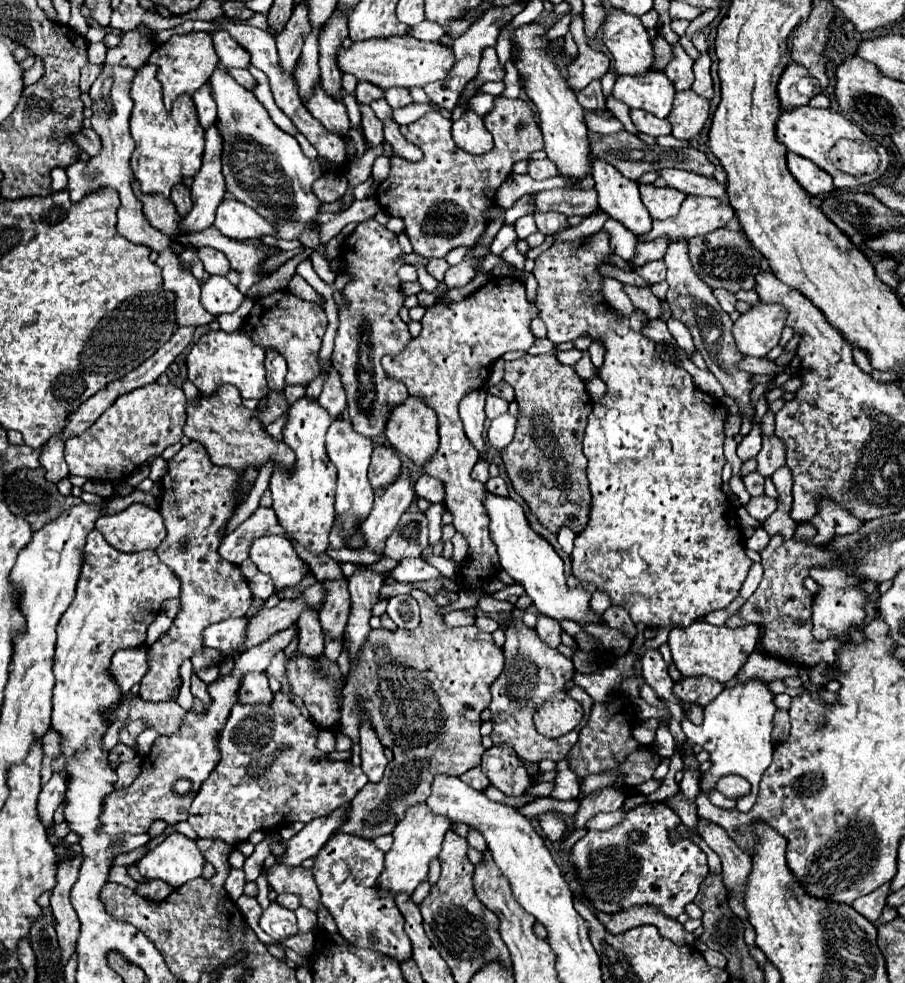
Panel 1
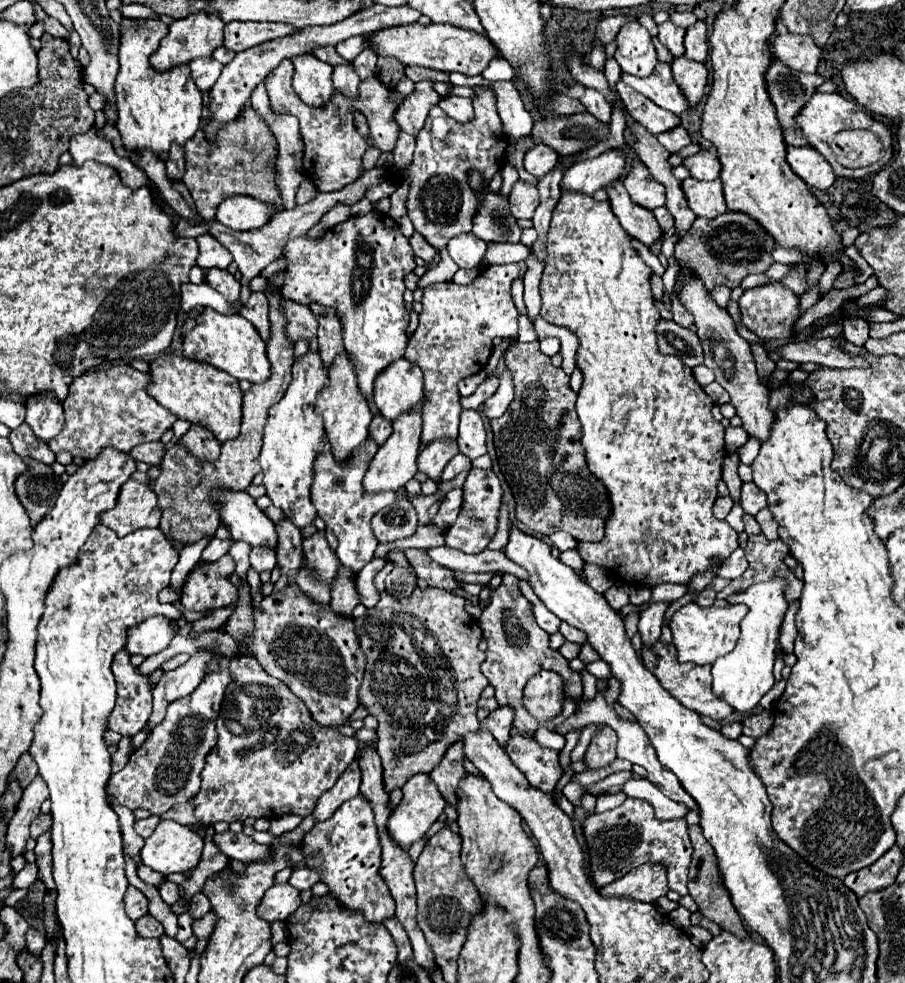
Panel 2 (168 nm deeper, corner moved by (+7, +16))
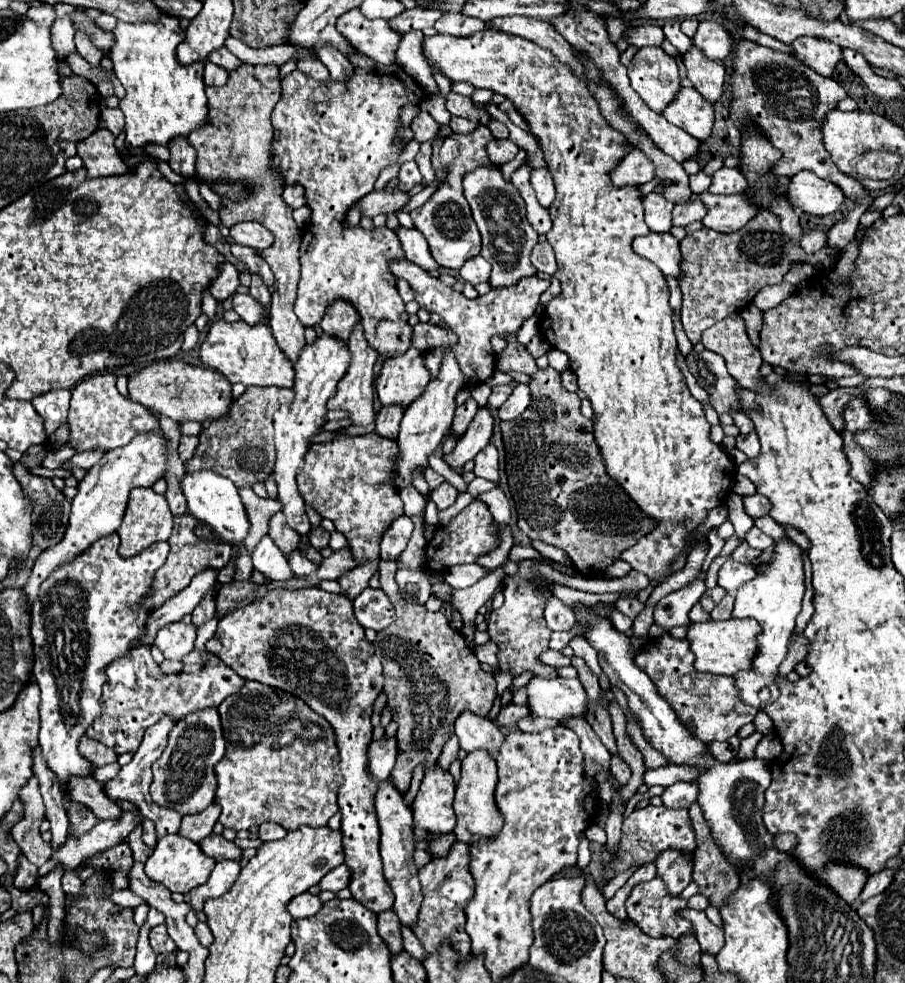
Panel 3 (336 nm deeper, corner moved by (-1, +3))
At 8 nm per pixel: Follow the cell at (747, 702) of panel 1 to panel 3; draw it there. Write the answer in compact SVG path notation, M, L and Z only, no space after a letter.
M792 541L776 543L774 559L768 561L768 567L736 591L732 616L735 618L739 616L739 612L742 612L744 617L756 619L762 627L762 633L756 637L758 649L750 669L738 671L734 675L734 687L738 689L742 703L756 707L758 710L778 699L778 685L776 685L778 667L788 655L788 645L794 633L796 615L802 609L802 597L804 597L804 567L800 553L802 553L800 547Z

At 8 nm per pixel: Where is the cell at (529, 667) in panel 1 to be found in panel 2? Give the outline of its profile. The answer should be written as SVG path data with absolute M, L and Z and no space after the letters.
M510 574L502 576L502 584L492 590L490 602L484 608L482 616L478 618L478 626L488 642L486 660L482 662L480 670L488 678L488 682L494 686L494 690L496 690L494 696L498 700L498 704L514 708L514 712L516 712L514 728L518 732L526 732L528 736L532 736L540 724L534 716L530 716L526 712L526 708L522 704L522 690L524 690L526 682L534 674L538 674L542 668L550 668L556 674L570 674L570 696L576 700L582 694L580 692L582 690L580 674L572 672L568 668L568 660L562 658L560 652L556 652L548 646L548 634L536 624L532 604L520 592L516 576L510 576Z

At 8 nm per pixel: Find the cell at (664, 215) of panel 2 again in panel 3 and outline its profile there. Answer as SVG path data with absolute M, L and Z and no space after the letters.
M698 201L698 205L676 205L674 207L674 219L672 227L686 227L706 215L704 205Z

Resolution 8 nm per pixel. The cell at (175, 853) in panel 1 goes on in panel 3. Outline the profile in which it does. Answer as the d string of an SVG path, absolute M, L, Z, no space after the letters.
M176 833L176 835L166 835L156 843L152 857L146 861L146 875L168 887L172 893L188 893L190 889L202 885L210 877L214 865L216 861L206 853L202 853L202 849L194 841L184 839Z

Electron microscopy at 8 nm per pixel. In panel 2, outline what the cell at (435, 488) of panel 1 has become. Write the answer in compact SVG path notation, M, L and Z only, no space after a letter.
M432 440L430 444L426 444L422 448L422 452L418 456L418 470L426 472L428 478L438 482L444 466L456 454L458 454L458 442L456 440Z

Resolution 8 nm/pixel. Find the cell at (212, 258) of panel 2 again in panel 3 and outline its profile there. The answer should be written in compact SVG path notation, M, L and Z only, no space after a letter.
M222 263L218 271L220 271L218 279L210 285L210 293L216 297L216 301L224 301L226 297L230 297L238 289L238 285L240 285L238 275L240 273L232 263Z

